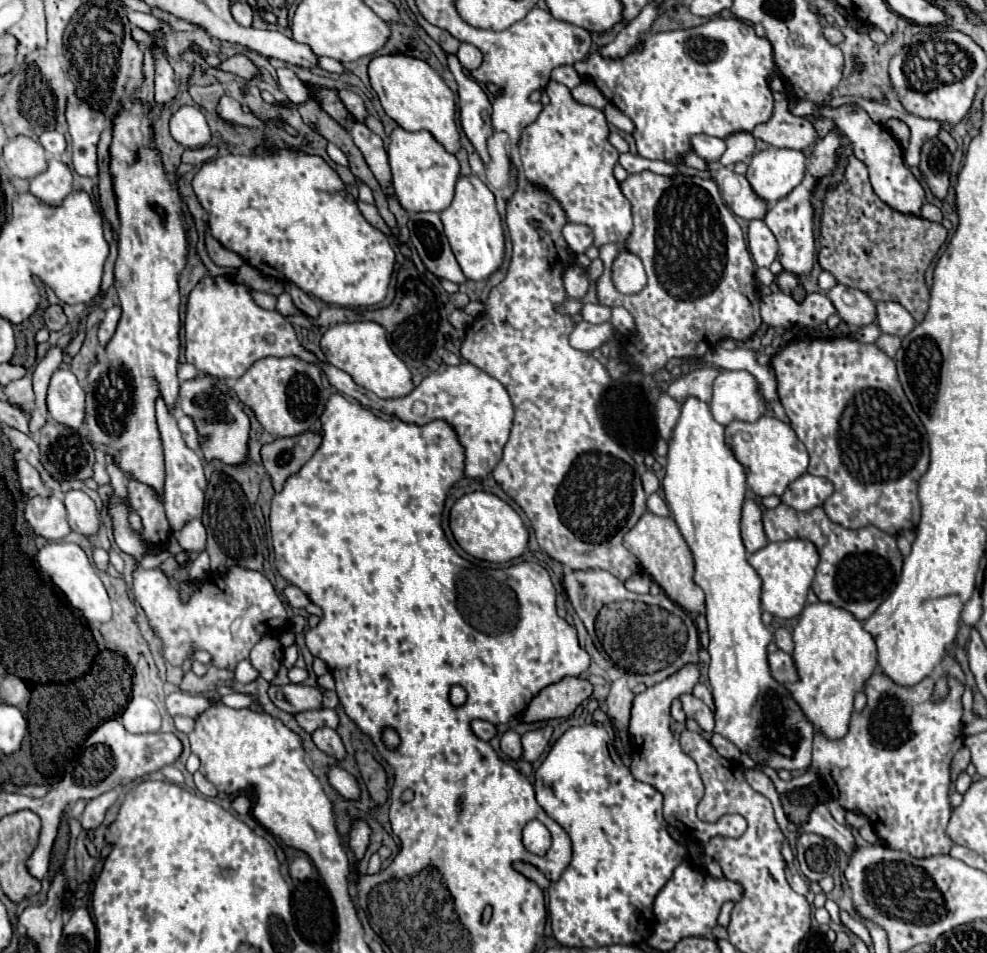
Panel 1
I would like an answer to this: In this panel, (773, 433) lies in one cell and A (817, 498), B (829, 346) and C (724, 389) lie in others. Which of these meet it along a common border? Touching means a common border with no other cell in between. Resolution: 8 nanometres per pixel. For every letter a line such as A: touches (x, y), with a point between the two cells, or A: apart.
A: touches (792, 481)
B: touches (803, 444)
C: touches (744, 421)

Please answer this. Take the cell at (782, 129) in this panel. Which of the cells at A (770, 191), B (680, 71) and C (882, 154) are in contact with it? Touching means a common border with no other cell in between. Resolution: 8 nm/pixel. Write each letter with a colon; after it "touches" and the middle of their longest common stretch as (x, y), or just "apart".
A: touches (786, 147)
B: touches (770, 116)
C: touches (796, 114)

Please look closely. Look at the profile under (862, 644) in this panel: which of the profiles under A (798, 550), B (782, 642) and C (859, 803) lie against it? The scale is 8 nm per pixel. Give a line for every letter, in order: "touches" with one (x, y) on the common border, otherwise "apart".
A: touches (800, 613)
B: touches (792, 641)
C: touches (842, 736)

